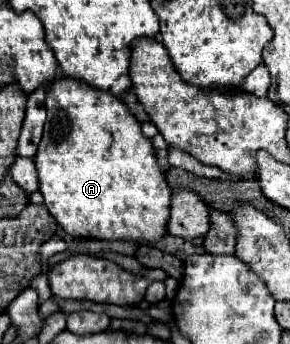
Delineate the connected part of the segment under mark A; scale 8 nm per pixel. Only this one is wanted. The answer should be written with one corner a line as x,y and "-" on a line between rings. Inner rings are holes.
63,77
63,79
57,79
49,85
49,91
47,91
47,115
49,115
49,121
45,123
45,133
43,133
43,139
41,139
41,145
39,145
39,151
35,155
35,165
37,165
37,171
39,171
39,185
41,185
41,193
45,197
45,207
47,211
57,219
57,223
73,237
83,237
83,239
101,239
101,241
131,241
131,243
157,243
165,237
167,233
167,221
171,217
169,209
171,209
171,187
167,185
167,179
165,179
165,169
159,167
157,163
157,157
155,157
155,149
153,149
153,143
151,139
147,139
141,131
141,123
129,113
127,105
119,99
119,97
113,97
111,93
105,93
105,91
99,91
99,89
93,89
89,87
87,83
83,81
77,81
77,79
69,79
69,77

